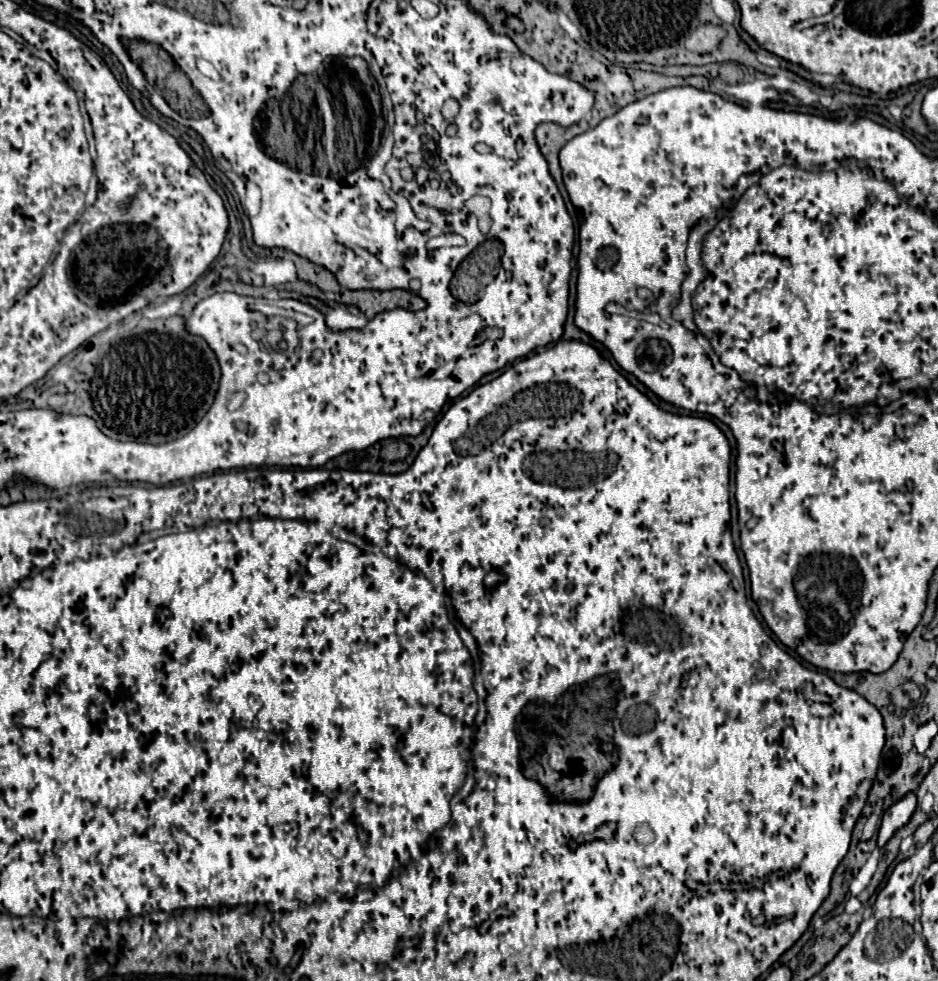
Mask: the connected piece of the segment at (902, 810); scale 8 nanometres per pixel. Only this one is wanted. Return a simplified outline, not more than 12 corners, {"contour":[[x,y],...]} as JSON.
{"contour":[[908,793],[882,817],[878,847],[904,827],[916,809],[916,795]]}

